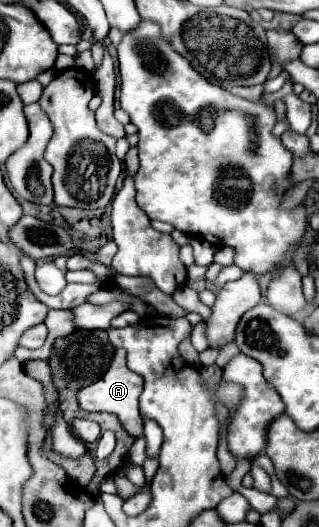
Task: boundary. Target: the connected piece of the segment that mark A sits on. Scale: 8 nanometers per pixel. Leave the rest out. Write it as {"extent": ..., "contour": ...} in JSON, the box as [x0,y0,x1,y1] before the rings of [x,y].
{"extent":[77,349,143,437],"contour":[[[117,349],[107,373],[99,381],[91,383],[89,387],[83,387],[77,395],[77,403],[81,405],[83,411],[115,413],[119,417],[123,429],[131,437],[139,437],[139,435],[143,435],[143,421],[141,421],[141,413],[139,413],[139,395],[141,395],[141,391],[143,391],[143,379],[137,373],[127,369],[125,349]]]}

